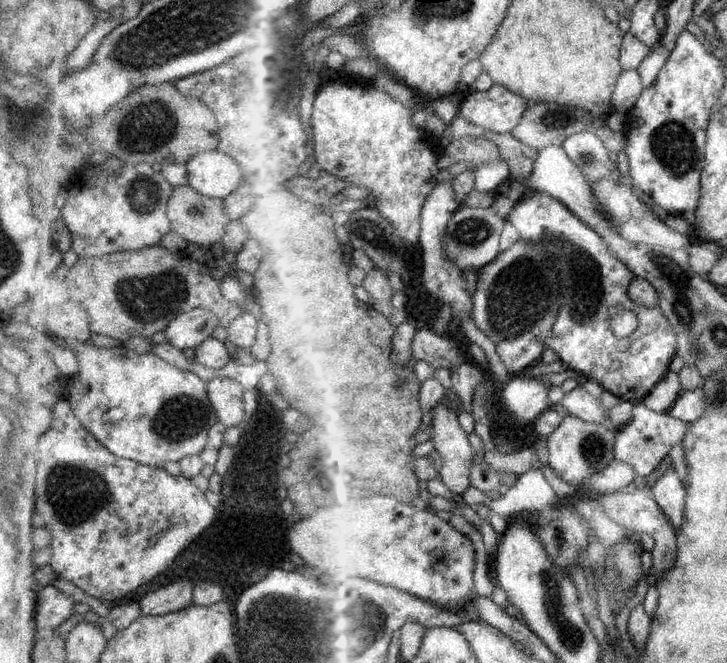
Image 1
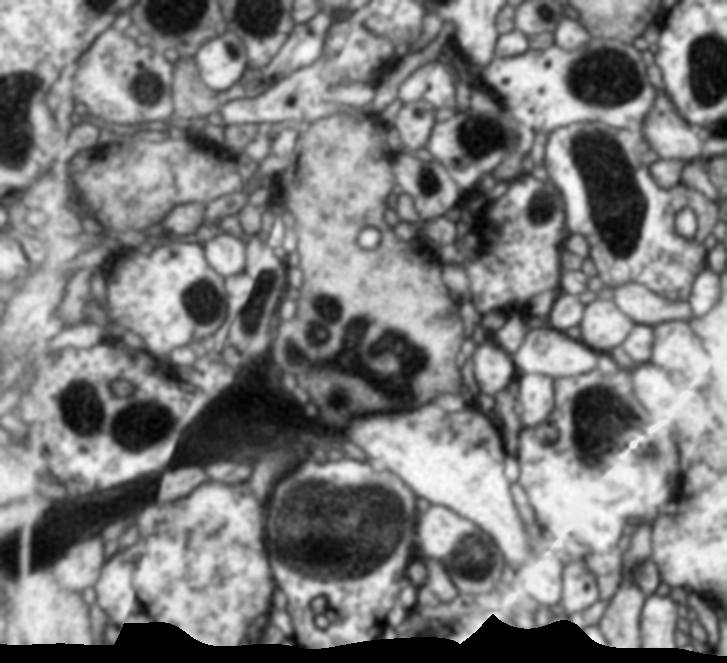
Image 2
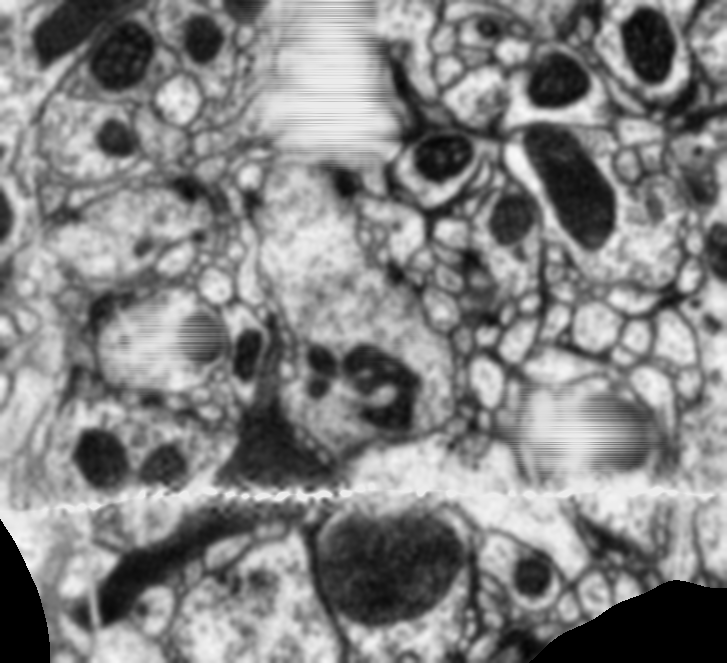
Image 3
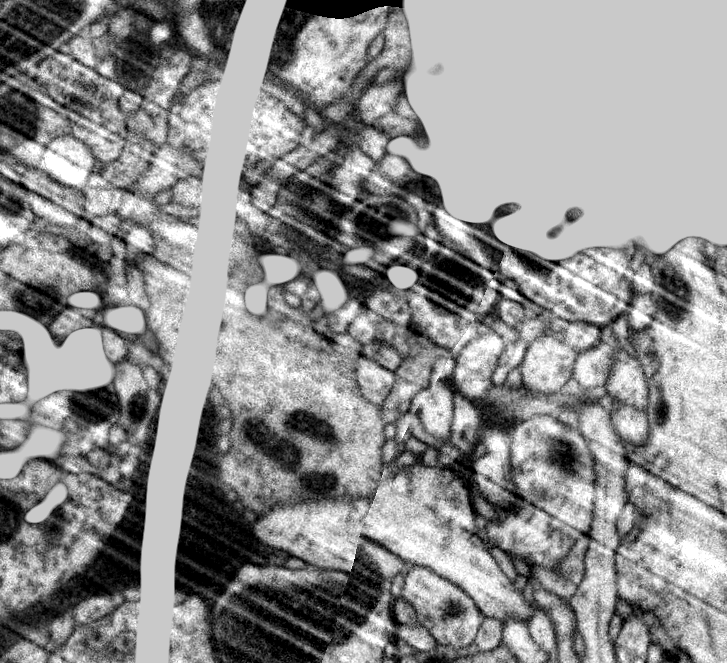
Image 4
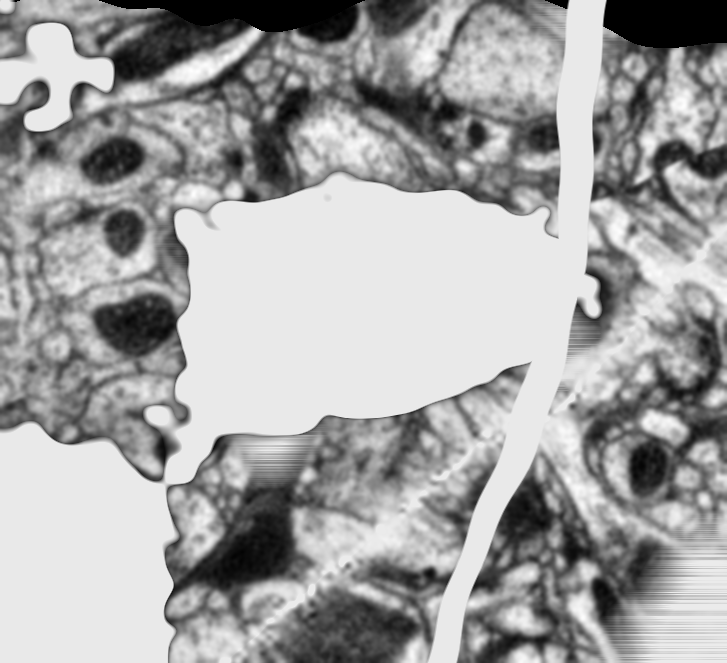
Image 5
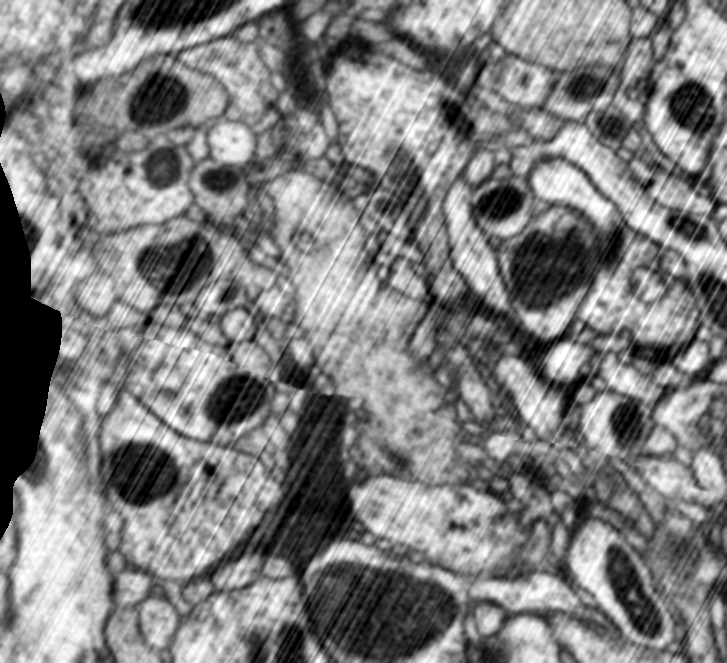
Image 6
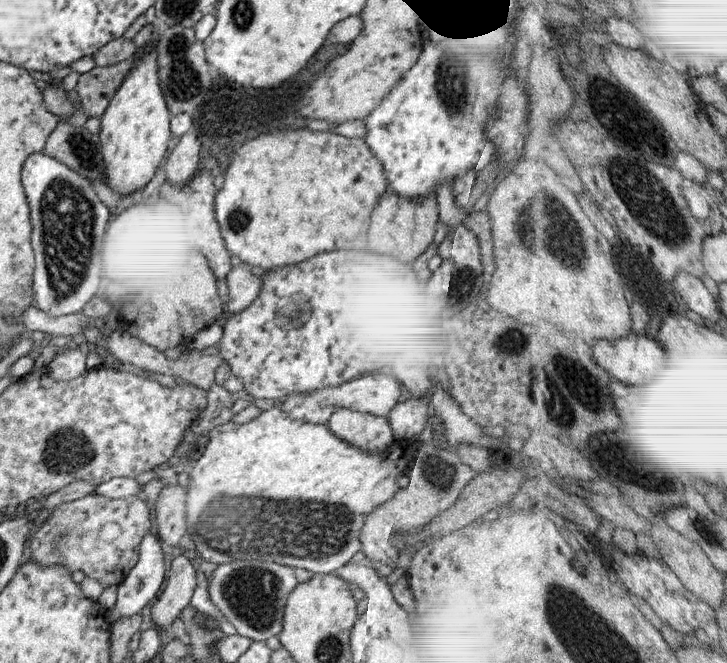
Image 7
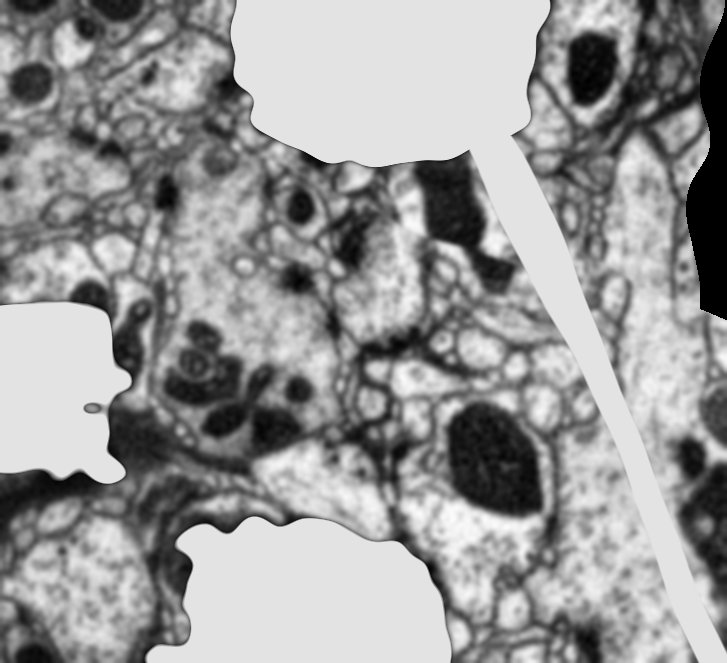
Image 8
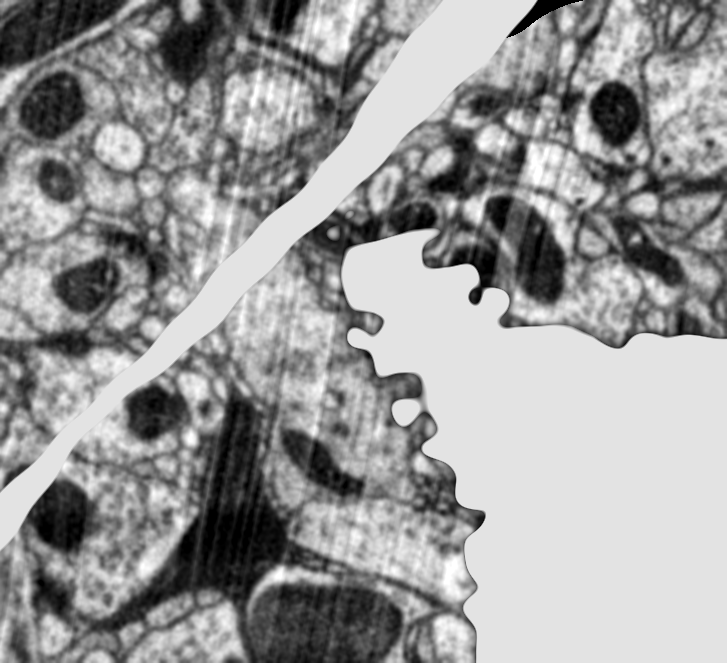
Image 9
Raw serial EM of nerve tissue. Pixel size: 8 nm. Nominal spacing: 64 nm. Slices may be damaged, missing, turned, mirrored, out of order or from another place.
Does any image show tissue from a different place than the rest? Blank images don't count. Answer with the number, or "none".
7

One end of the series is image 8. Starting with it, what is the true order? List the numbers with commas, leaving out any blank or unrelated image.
8, 2, 3, 4, 9, 1, 6, 5

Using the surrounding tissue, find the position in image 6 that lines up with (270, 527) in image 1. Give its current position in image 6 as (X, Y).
(334, 499)

